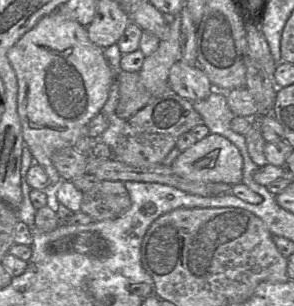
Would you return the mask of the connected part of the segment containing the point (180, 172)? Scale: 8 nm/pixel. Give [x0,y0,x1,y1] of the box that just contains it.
[171,133,243,185]

